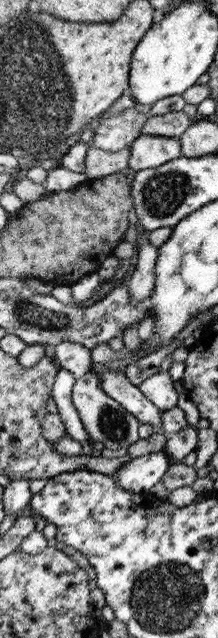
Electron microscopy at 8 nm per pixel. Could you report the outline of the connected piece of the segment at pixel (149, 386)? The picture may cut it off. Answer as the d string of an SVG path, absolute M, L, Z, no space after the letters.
M168 371L149 376L138 388L160 411L169 410L177 405L180 386L173 381Z

